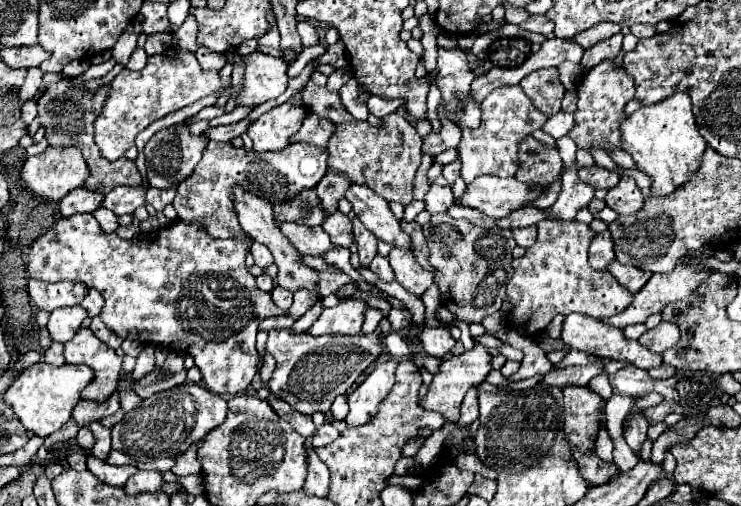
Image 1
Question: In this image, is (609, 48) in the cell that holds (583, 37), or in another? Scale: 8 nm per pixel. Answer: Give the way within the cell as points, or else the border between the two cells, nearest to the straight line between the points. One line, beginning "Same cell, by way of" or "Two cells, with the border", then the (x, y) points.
Two cells, with the border (585, 49), (591, 48), (594, 44), (597, 44), (602, 40), (606, 40), (606, 38), (611, 38), (612, 36), (614, 36), (614, 34), (620, 33)

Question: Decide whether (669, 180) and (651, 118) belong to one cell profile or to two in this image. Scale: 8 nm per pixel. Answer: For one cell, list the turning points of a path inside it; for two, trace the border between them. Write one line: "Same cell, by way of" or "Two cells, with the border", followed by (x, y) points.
Same cell, by way of (658, 150)

